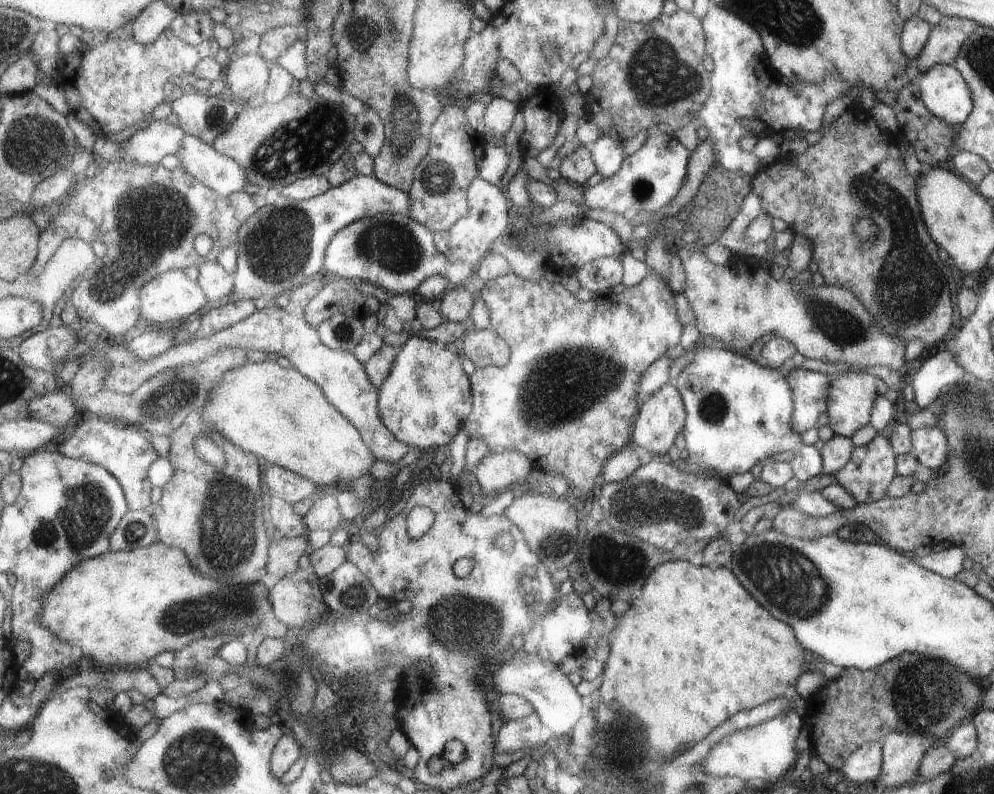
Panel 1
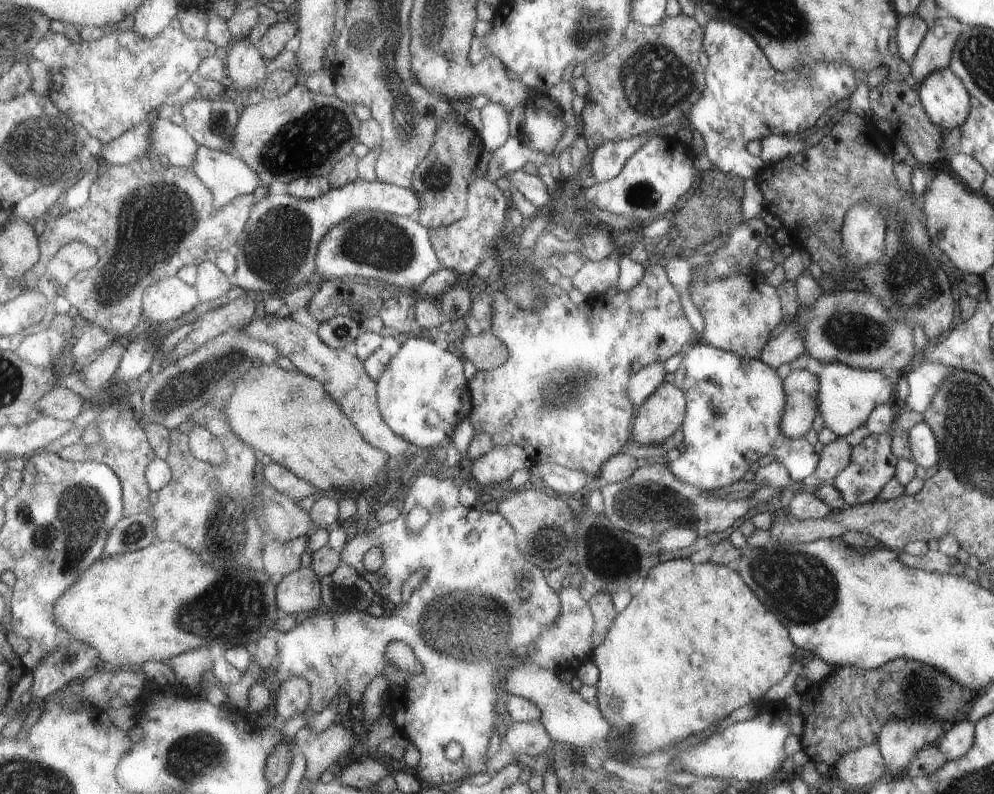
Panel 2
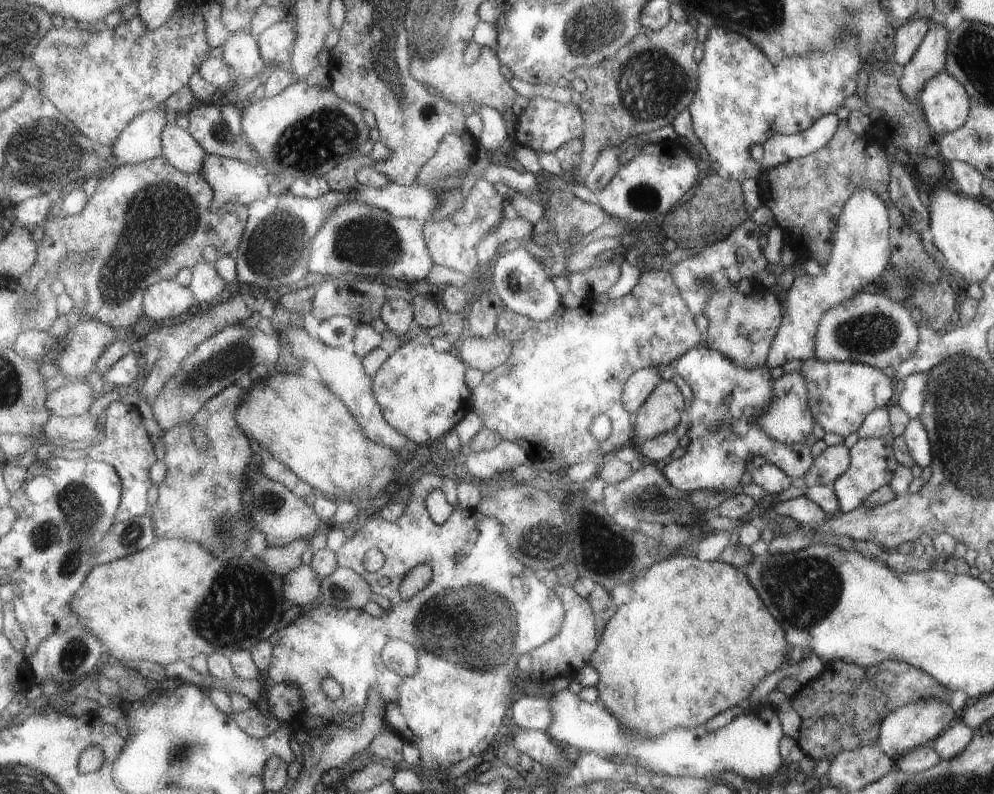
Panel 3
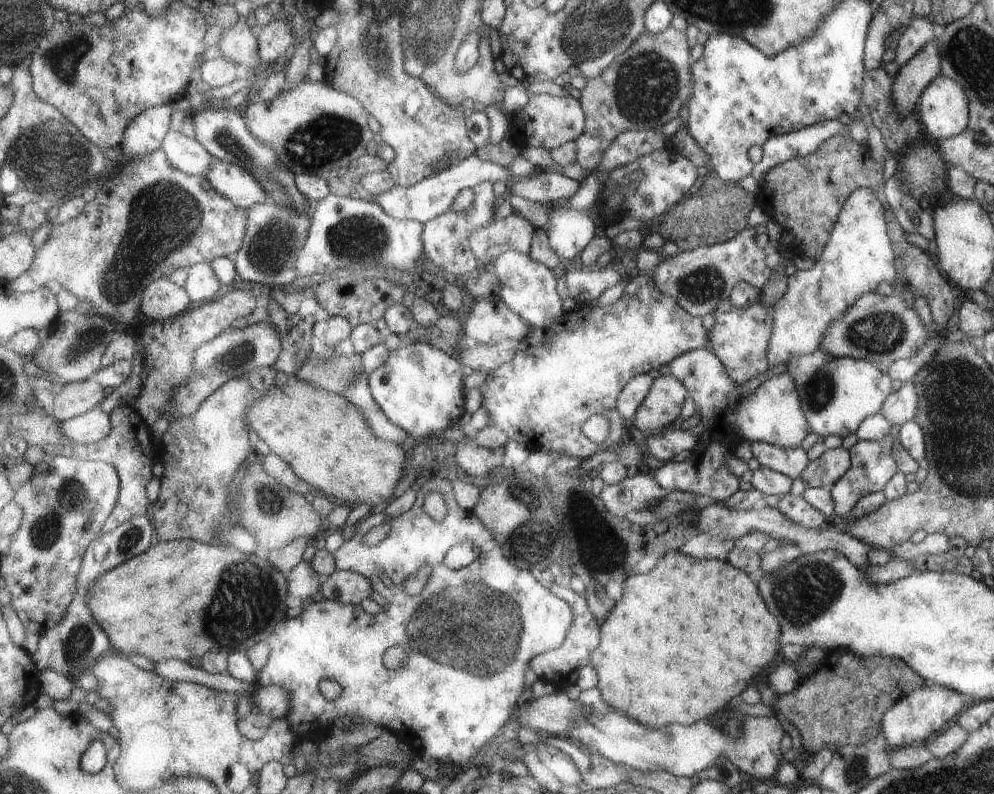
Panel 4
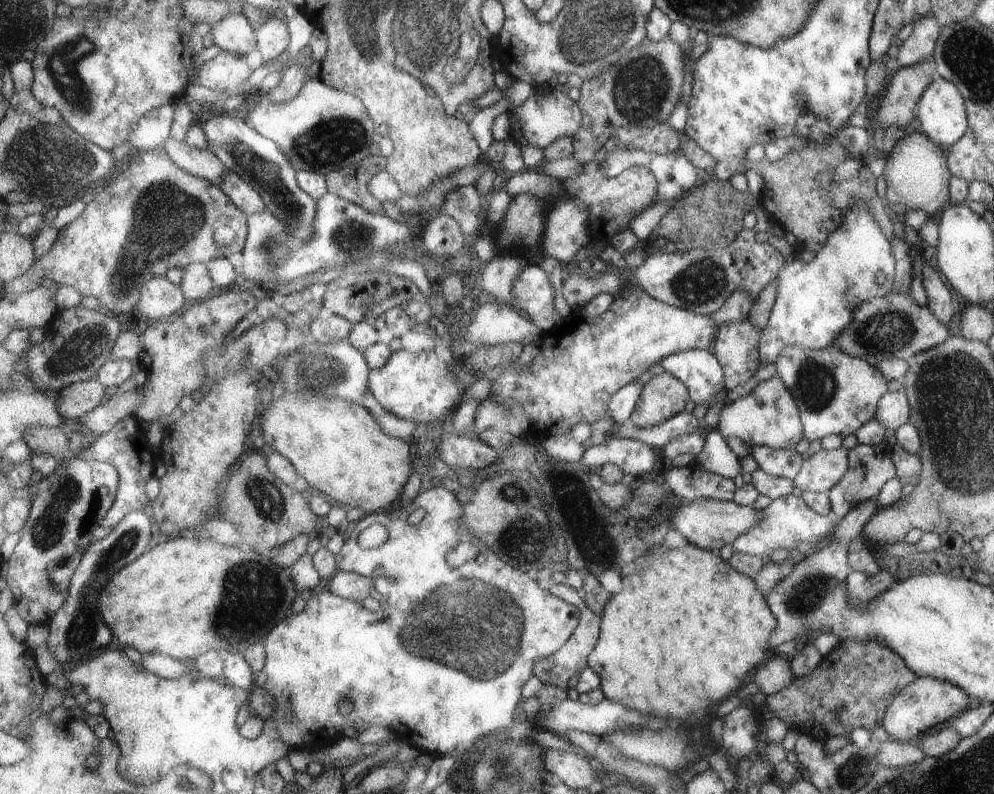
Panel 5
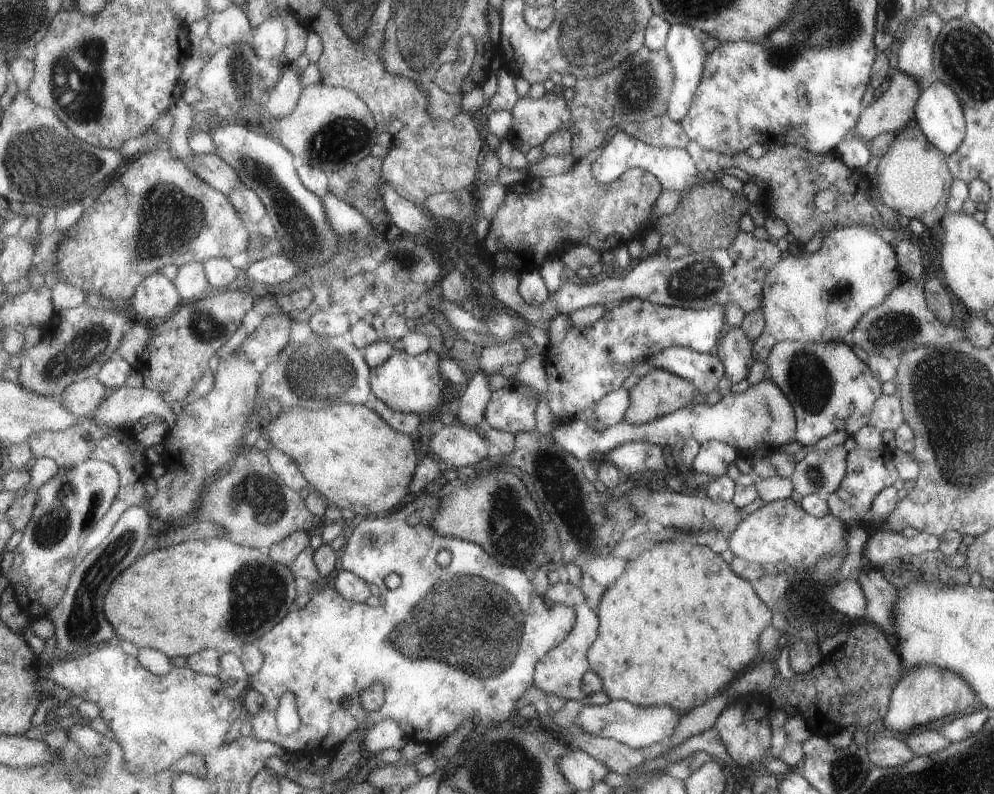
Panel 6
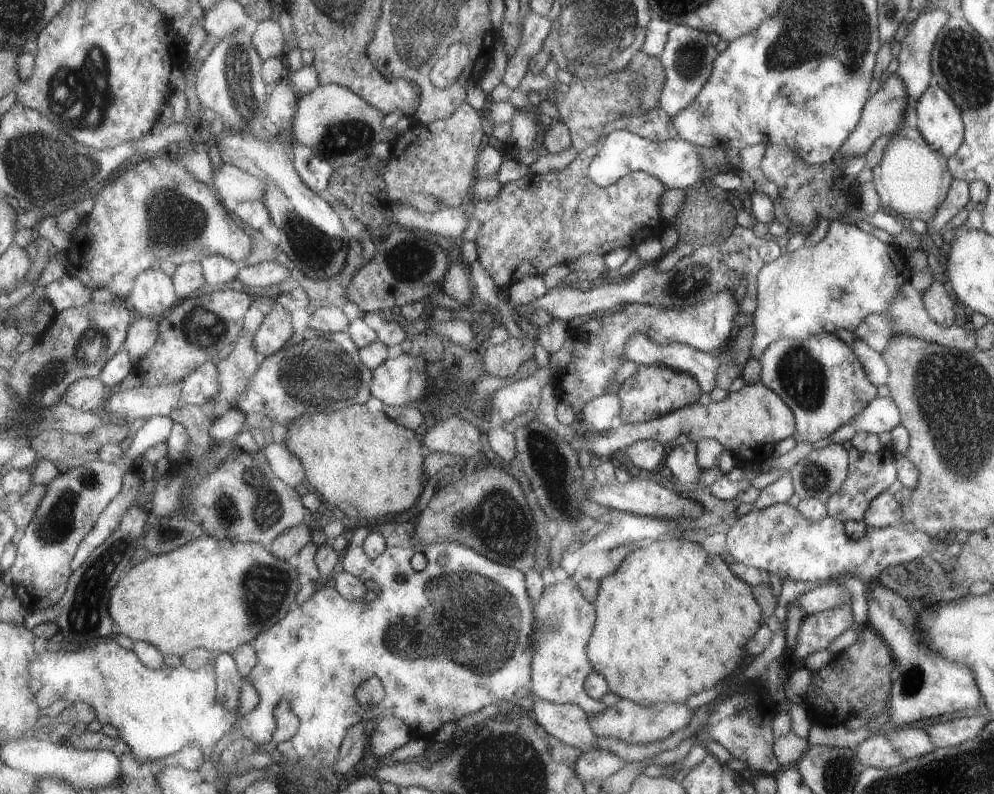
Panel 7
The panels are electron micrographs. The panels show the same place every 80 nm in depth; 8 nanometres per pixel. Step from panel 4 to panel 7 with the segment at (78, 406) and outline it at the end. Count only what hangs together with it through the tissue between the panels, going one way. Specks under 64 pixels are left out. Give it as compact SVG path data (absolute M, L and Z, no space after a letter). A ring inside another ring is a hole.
M83 377L67 389L63 400L76 409L99 411L112 391L98 377Z

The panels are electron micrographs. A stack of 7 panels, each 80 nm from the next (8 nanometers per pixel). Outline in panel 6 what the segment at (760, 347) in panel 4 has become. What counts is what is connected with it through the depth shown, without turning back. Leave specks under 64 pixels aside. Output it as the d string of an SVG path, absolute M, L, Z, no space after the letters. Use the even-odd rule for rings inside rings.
M728 327L721 334L713 352L721 359L731 385L746 378L749 367L755 362L751 349L752 340L739 327Z

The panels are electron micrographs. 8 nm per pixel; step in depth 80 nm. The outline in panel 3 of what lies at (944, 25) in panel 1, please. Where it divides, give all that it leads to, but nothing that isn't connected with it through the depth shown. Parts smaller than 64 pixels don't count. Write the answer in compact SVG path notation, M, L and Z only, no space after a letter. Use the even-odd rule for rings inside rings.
M930 24L927 34L913 57L903 66L897 79L897 88L903 98L917 100L925 82L943 71L947 50L947 28L941 24Z

